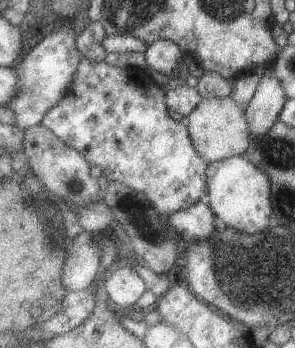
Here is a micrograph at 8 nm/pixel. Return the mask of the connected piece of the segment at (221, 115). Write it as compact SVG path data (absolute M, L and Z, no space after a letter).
M233 96L205 98L197 110L186 119L195 148L209 163L236 156L244 156L250 150L253 134L248 119L247 106L239 104Z

